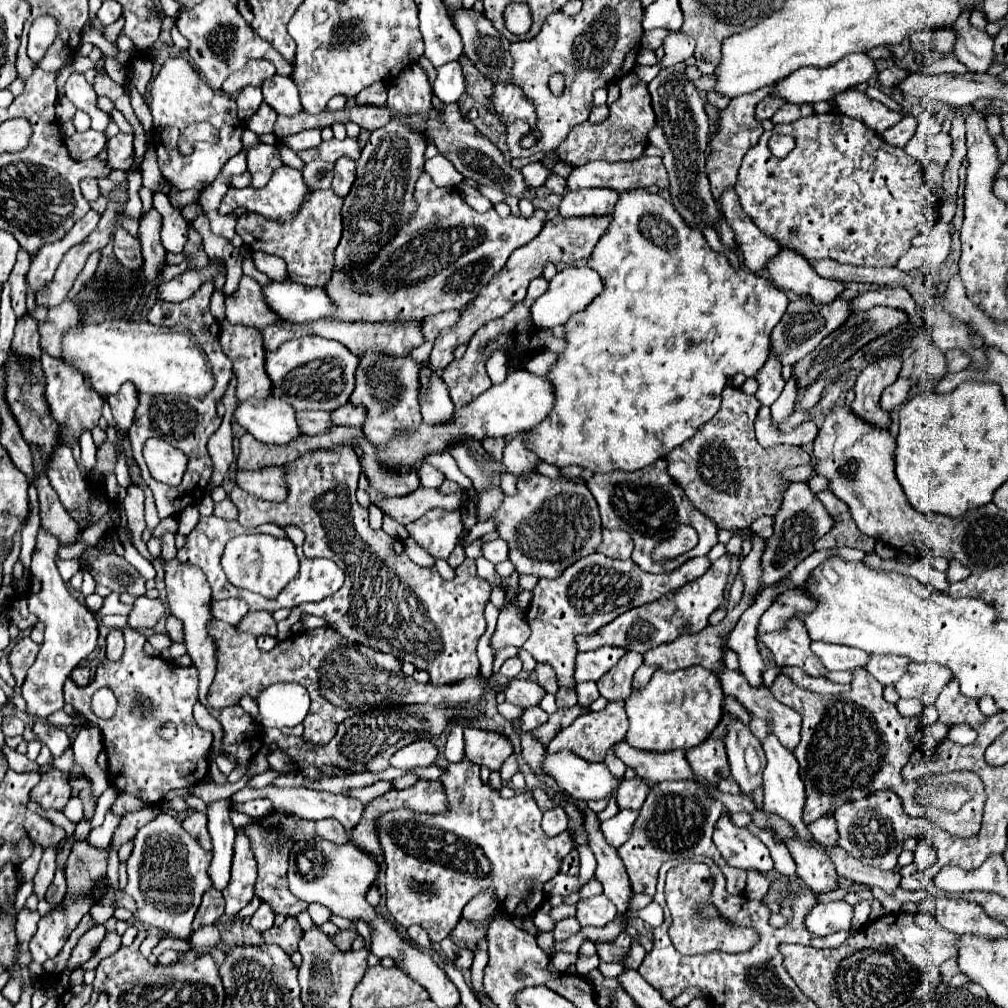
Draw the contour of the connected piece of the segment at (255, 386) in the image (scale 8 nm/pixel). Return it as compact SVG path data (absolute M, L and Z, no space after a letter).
M228 320L222 322L220 328L220 346L224 354L232 360L232 372L236 374L236 398L268 398L270 396L270 380L266 380L264 372L264 346L262 346L262 334L260 330L252 326L240 326L230 324Z

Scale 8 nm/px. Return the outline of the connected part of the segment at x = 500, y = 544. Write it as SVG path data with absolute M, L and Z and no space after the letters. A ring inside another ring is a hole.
M492 540L492 542L484 542L482 544L482 556L486 560L490 560L492 564L498 564L502 560L508 560L508 548L504 540Z

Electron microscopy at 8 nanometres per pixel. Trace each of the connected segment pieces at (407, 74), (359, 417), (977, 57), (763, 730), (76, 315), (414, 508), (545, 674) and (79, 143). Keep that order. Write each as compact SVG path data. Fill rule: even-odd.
M414 62L410 68L404 68L394 84L388 90L388 108L402 114L430 112L432 88L428 84L426 70Z
M344 404L342 408L336 408L330 414L330 422L336 424L336 426L354 426L354 428L360 428L362 420L366 418L364 414L366 414L364 408L354 408L352 404Z
M970 10L962 12L952 28L956 32L956 42L954 42L956 58L962 64L966 64L970 72L986 72L992 66L994 58L992 38L970 24Z
M750 713L750 720L749 728L751 732L760 740L760 742L763 742L768 733L767 722L763 719L752 716L752 713Z
M62 302L56 308L50 308L46 314L46 320L38 322L38 332L40 332L40 350L46 352L48 356L58 356L60 352L60 342L62 342L62 332L66 328L74 328L74 324L82 324L82 314L80 306L76 302Z
M418 488L400 498L382 498L376 502L376 506L392 520L406 526L424 512L428 512L430 508L446 508L446 510L460 508L462 494L440 494L434 488Z
M536 664L536 676L538 676L538 682L546 688L546 692L550 692L550 694L558 692L556 676L554 676L554 670L550 668L550 664Z
M86 130L86 132L74 132L64 140L68 154L72 160L88 160L98 156L104 146L106 146L106 134L96 132L96 130Z

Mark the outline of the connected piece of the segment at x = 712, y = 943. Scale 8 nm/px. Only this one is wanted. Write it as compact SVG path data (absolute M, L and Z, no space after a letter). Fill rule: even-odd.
M684 862L668 870L666 902L672 912L670 938L674 940L676 950L684 955L698 955L713 950L740 952L740 950L746 950L748 946L752 948L754 942L758 942L758 932L754 932L752 928L730 928L730 924L726 924L726 919L711 906L712 904L706 902L706 896L710 890L712 890L710 870L702 862ZM696 908L701 911L696 912ZM701 918L711 918L711 921L703 922Z

